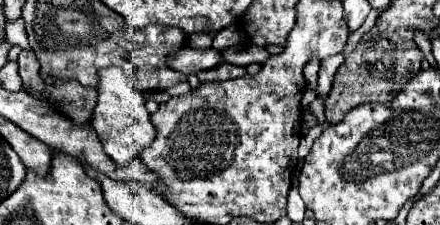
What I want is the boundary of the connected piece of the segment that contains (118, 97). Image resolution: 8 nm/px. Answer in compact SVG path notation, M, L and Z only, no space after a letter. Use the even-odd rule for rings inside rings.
M105 67L99 71L99 97L93 111L93 129L97 131L103 151L115 161L117 167L127 165L131 157L137 157L145 147L151 147L157 137L157 129L151 123L151 113L145 107L141 91L133 89L121 67Z

